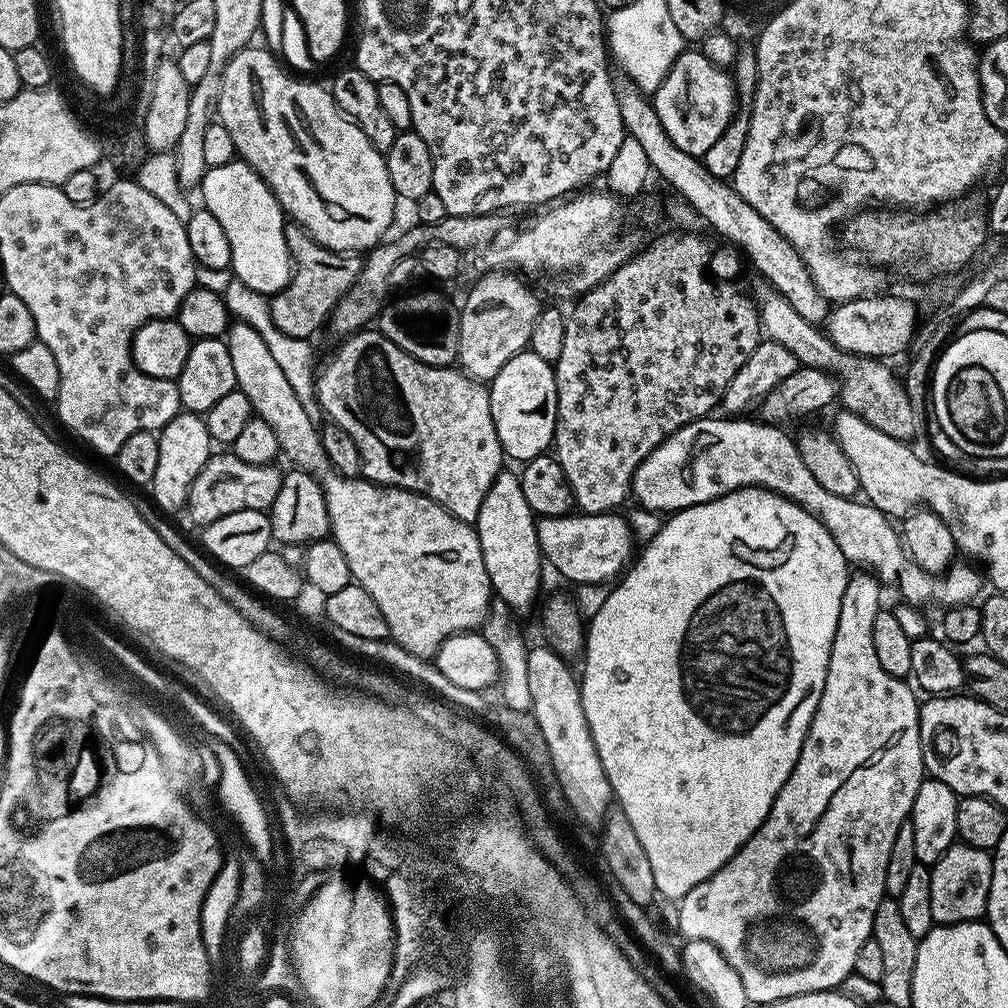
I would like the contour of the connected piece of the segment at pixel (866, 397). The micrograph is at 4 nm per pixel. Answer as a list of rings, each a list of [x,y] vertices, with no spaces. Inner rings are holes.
[[[763,286],[756,293],[756,307],[760,309],[762,332],[767,339],[786,346],[792,354],[800,359],[801,365],[810,368],[823,368],[838,374],[838,396],[843,407],[862,417],[870,426],[882,430],[882,434],[890,434],[905,442],[911,441],[916,432],[918,417],[914,414],[912,403],[908,397],[907,387],[887,368],[885,361],[880,358],[854,356],[845,354],[834,346],[827,335],[817,325],[806,322],[781,292],[771,286]]]

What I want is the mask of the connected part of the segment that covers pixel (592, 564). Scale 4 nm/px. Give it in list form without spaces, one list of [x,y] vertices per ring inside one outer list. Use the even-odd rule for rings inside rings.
[[[615,511],[580,512],[566,516],[545,516],[537,519],[536,533],[540,555],[552,563],[560,576],[578,584],[608,584],[615,581],[634,559],[632,527],[627,519]]]

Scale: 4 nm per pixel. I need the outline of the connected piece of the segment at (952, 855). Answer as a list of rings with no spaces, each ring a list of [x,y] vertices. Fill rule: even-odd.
[[[963,842],[951,844],[938,858],[938,862],[931,865],[932,877],[930,878],[930,907],[936,924],[961,924],[971,920],[980,920],[988,910],[988,895],[992,881],[992,852],[986,848],[975,848]]]

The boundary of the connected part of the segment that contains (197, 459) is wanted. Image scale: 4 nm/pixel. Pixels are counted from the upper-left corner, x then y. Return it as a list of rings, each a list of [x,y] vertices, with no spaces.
[[[182,410],[166,427],[161,428],[158,442],[158,467],[150,485],[151,499],[157,509],[165,514],[173,514],[185,507],[194,478],[206,466],[208,457],[213,455],[214,441],[208,429],[207,419],[201,413]]]

